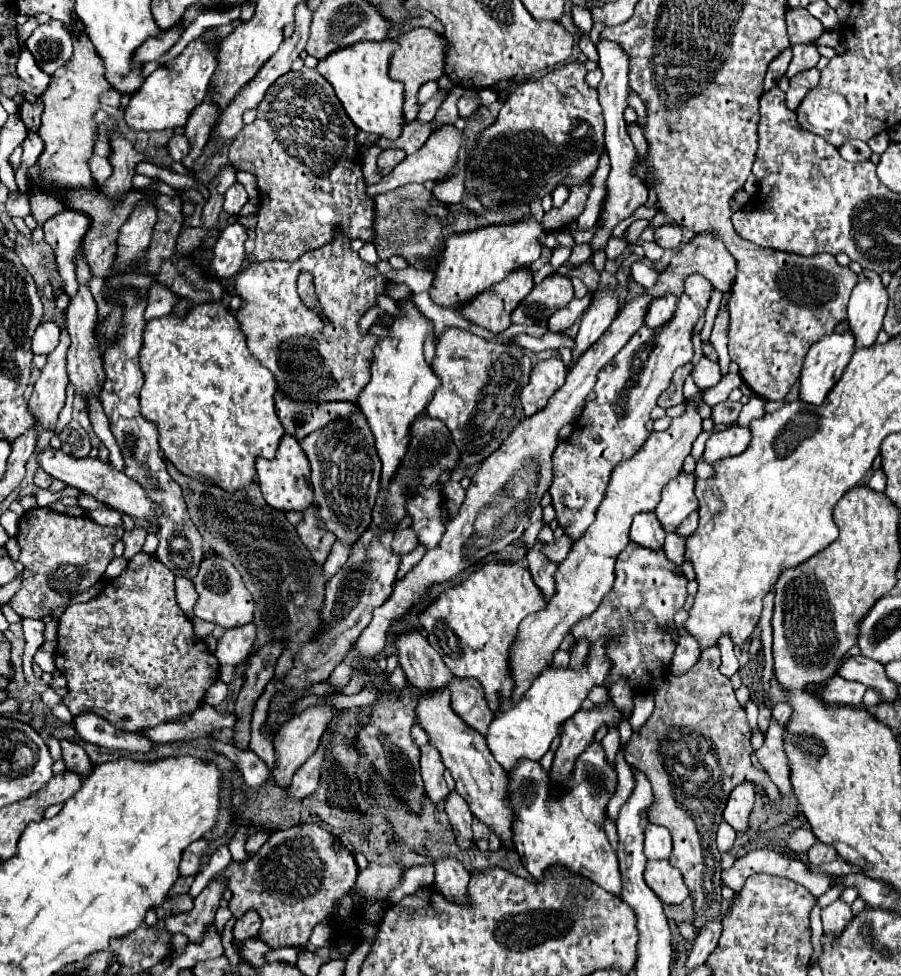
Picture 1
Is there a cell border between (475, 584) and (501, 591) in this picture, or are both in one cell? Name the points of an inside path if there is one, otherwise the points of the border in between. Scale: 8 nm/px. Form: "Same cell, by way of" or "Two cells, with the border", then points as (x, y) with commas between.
Same cell, by way of (488, 594)

